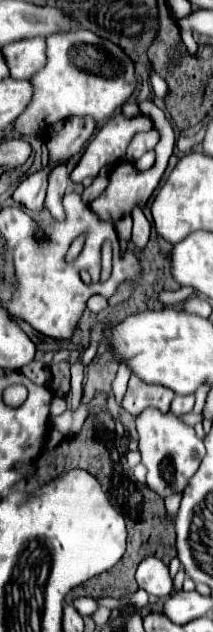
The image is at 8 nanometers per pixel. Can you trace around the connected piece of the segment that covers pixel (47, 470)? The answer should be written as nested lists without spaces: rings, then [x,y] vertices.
[[[104,410],[92,412],[86,418],[80,436],[76,434],[72,440],[62,442],[52,452],[52,456],[46,456],[40,462],[38,484],[44,484],[50,480],[50,476],[54,478],[62,472],[74,470],[74,468],[82,468],[82,470],[88,470],[90,474],[94,474],[98,478],[98,482],[102,484],[102,490],[108,494],[112,506],[124,516],[126,528],[128,528],[128,548],[126,548],[126,554],[122,556],[122,560],[112,570],[86,582],[88,588],[92,588],[92,592],[88,592],[88,588],[82,586],[72,592],[72,598],[76,598],[76,596],[92,596],[92,598],[128,596],[138,590],[138,584],[134,580],[134,572],[136,572],[136,566],[144,558],[156,556],[164,564],[170,564],[170,560],[176,556],[176,552],[174,552],[174,520],[168,516],[162,496],[158,496],[156,492],[150,492],[150,488],[146,484],[136,484],[136,478],[132,476],[132,470],[126,464],[124,440],[118,438],[114,420],[108,412],[104,412]]]

